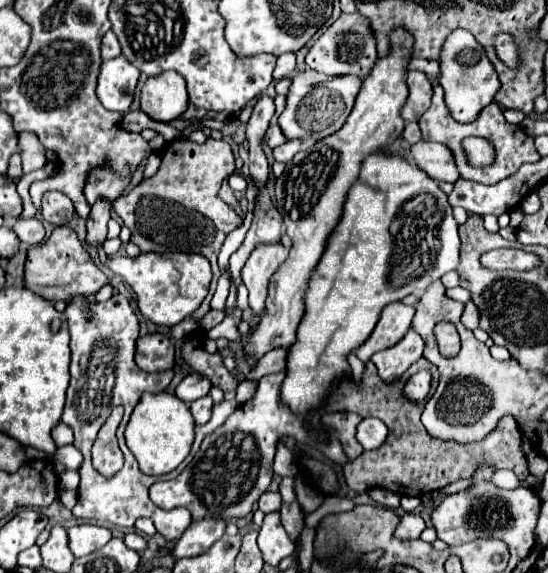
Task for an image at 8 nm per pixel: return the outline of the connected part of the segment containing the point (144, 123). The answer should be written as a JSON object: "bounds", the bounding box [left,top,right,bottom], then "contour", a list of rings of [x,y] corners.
{"bounds":[123,111,165,135],"contour":[[[131,111],[123,117],[123,127],[129,129],[129,131],[145,131],[145,129],[153,129],[157,133],[163,133],[165,135],[165,129],[163,129],[163,123],[157,123],[153,121],[151,117],[147,117],[143,111]]]}

